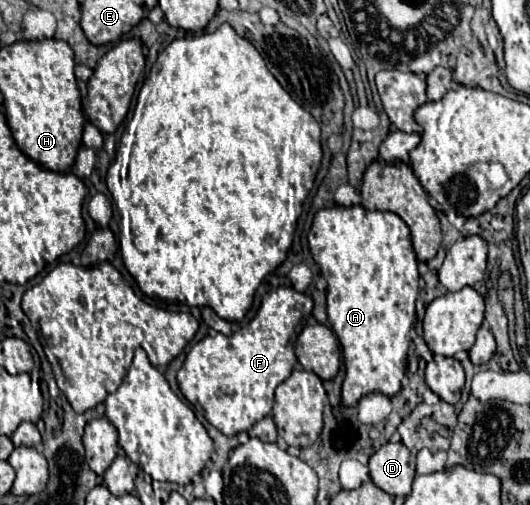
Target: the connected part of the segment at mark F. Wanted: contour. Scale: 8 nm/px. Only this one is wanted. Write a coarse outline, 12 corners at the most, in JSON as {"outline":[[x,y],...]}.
{"outline":[[269,291],[249,325],[191,347],[177,383],[223,435],[249,431],[297,367],[313,301]]}

